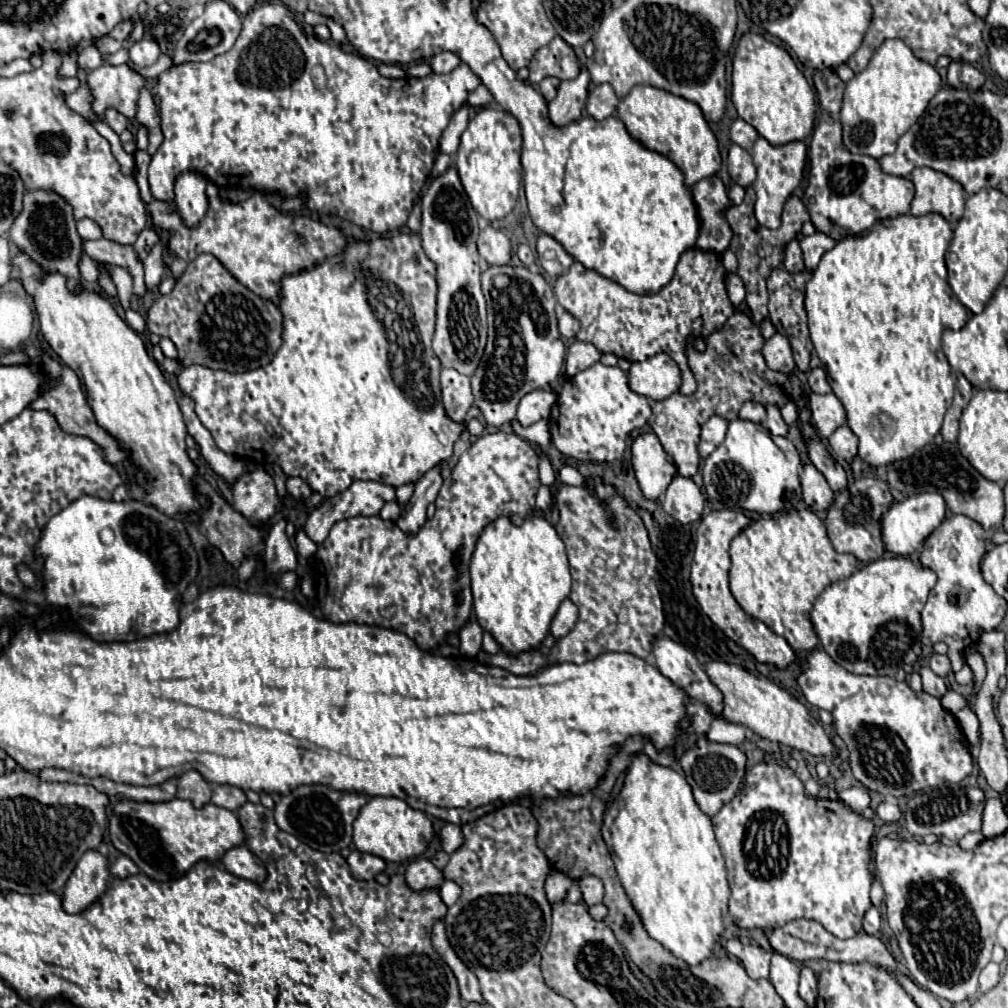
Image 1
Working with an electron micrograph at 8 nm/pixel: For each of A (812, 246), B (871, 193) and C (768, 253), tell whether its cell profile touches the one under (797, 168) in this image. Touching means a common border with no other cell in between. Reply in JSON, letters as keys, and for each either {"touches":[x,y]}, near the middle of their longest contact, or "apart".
{"A":"apart","B":{"touches":[807,162]},"C":{"touches":[781,214]}}

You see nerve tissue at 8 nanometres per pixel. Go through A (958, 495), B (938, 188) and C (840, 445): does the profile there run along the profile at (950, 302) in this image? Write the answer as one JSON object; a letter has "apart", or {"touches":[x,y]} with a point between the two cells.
{"A":{"touches":[908,456]},"B":{"touches":[934,212]},"C":{"touches":[856,436]}}

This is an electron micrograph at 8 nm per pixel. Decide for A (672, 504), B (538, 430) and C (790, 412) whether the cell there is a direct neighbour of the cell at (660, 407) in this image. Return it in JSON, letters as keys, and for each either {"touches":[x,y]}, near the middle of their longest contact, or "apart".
{"A":{"touches":[685,476]},"B":"apart","C":{"touches":[785,402]}}

